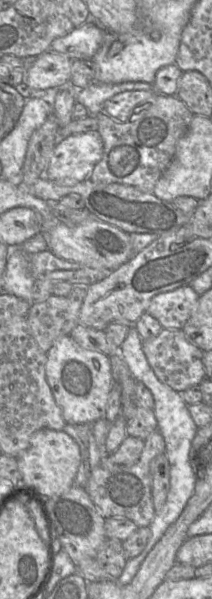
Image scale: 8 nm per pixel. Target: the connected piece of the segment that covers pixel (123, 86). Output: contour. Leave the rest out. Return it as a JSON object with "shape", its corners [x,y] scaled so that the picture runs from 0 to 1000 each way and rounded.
{"shape":[[[590,137],[561,140],[443,139],[396,149],[354,150],[358,170],[406,179],[425,192],[486,187],[491,172],[533,160],[623,150],[708,150],[722,140],[684,137]]]}

